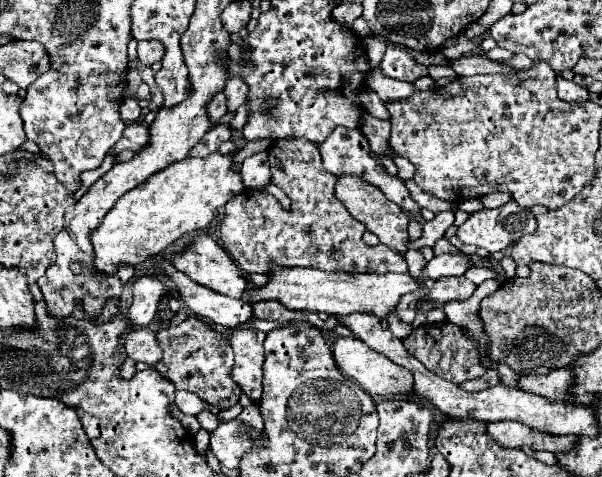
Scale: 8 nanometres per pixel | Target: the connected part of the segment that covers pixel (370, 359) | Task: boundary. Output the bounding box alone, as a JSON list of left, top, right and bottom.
[333,338,413,396]

